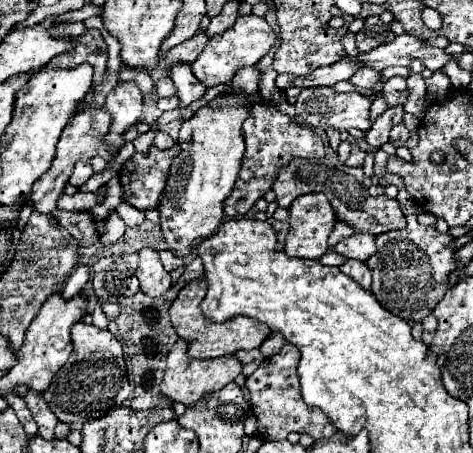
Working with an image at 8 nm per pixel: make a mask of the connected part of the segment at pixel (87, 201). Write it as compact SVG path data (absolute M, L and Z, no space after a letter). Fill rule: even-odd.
M77 191L73 197L63 193L57 201L59 209L69 209L69 211L73 211L73 209L87 209L89 211L95 205L97 205L97 193L83 193L83 191Z

